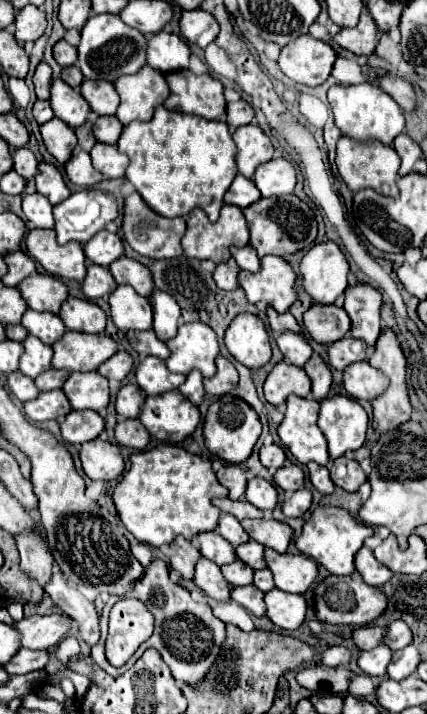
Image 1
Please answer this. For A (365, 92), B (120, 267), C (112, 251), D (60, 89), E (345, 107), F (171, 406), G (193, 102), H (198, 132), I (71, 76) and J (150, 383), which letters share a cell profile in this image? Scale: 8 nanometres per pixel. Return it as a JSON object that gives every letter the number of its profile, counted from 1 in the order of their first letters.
{"A":1,"B":2,"C":3,"D":4,"E":1,"F":5,"G":6,"H":7,"I":8,"J":9}

